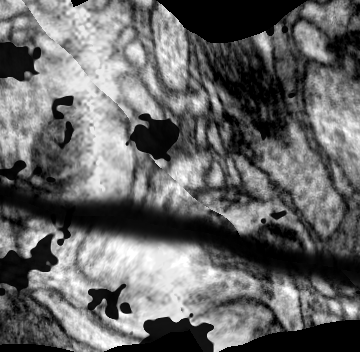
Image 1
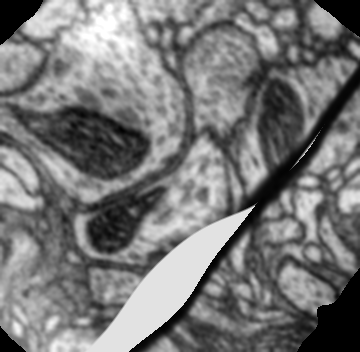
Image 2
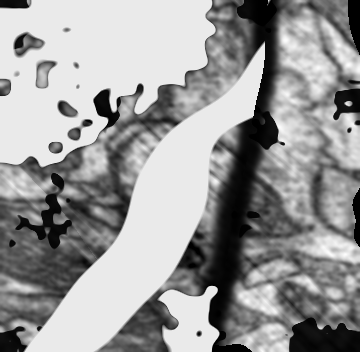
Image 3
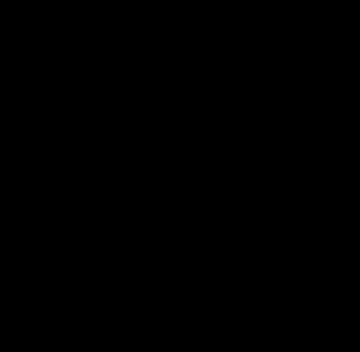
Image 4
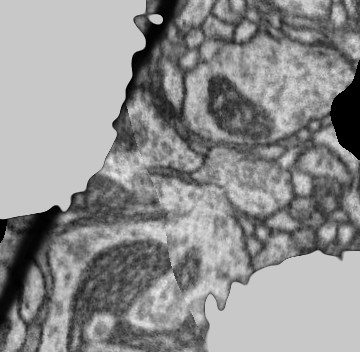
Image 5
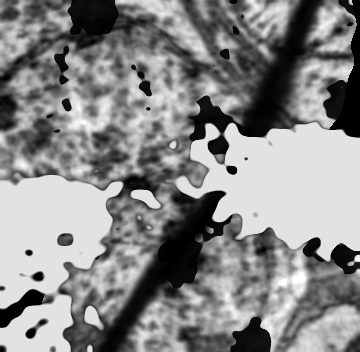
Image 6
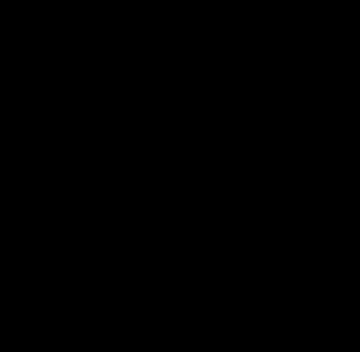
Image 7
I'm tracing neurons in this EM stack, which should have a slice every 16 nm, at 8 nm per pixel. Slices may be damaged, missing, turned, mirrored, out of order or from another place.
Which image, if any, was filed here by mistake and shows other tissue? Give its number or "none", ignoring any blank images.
6

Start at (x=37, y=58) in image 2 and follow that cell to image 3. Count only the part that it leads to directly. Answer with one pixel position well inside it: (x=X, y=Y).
(x=340, y=194)

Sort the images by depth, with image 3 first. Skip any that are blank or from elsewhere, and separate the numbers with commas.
3, 2, 1, 5

